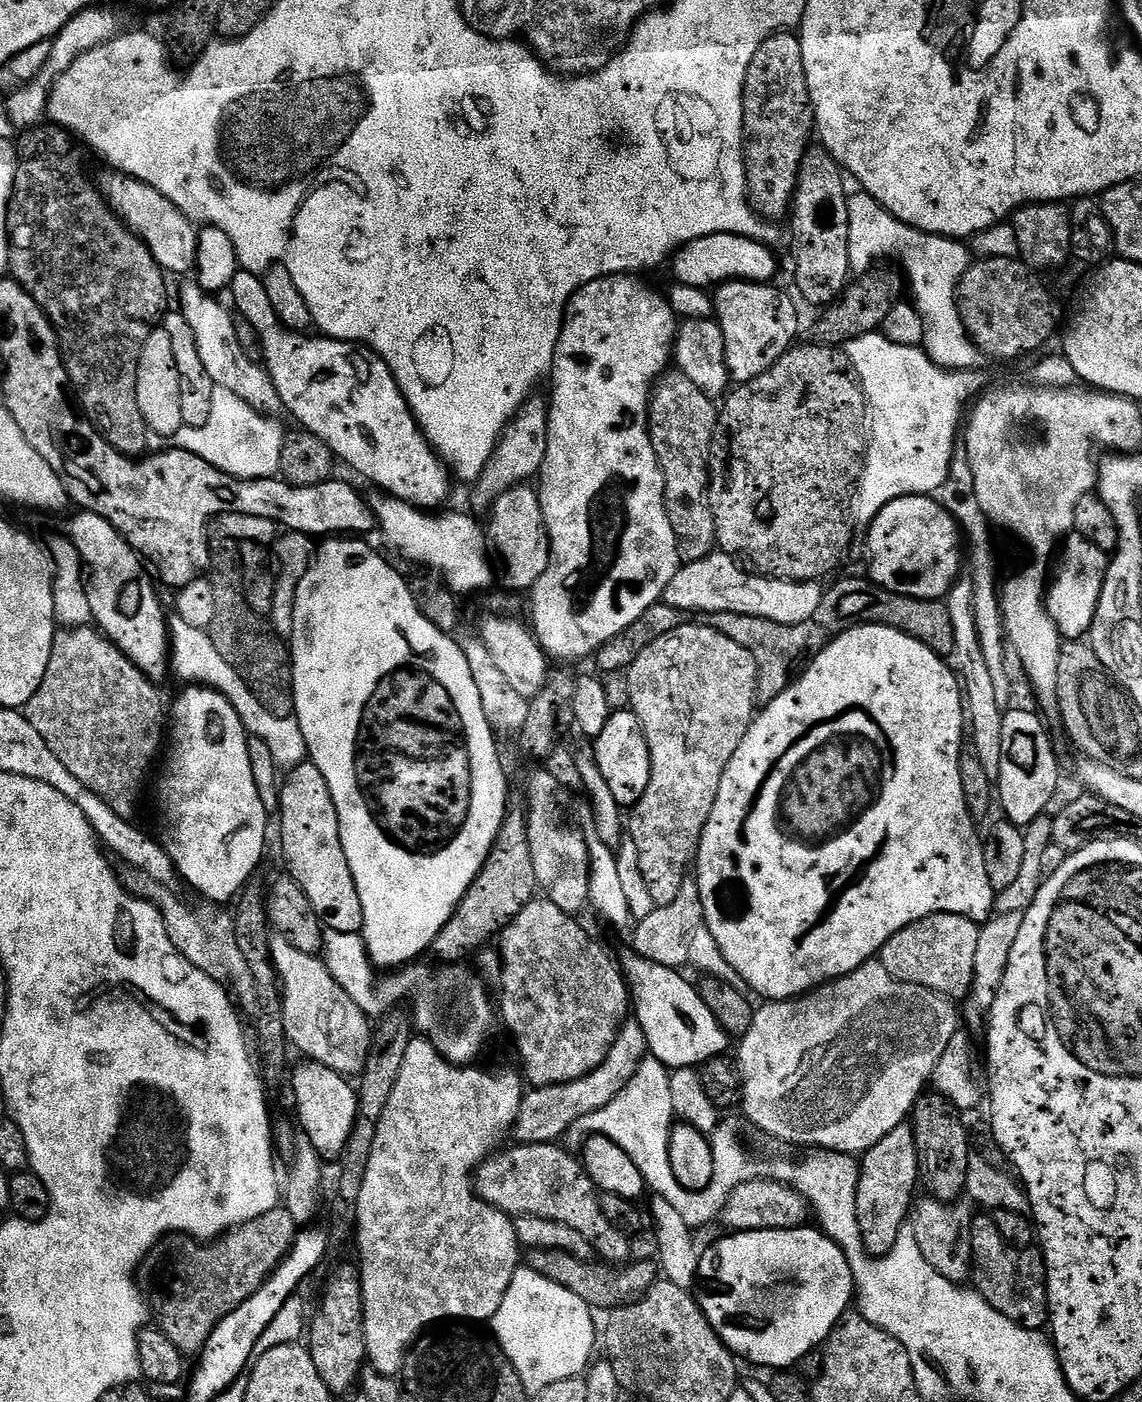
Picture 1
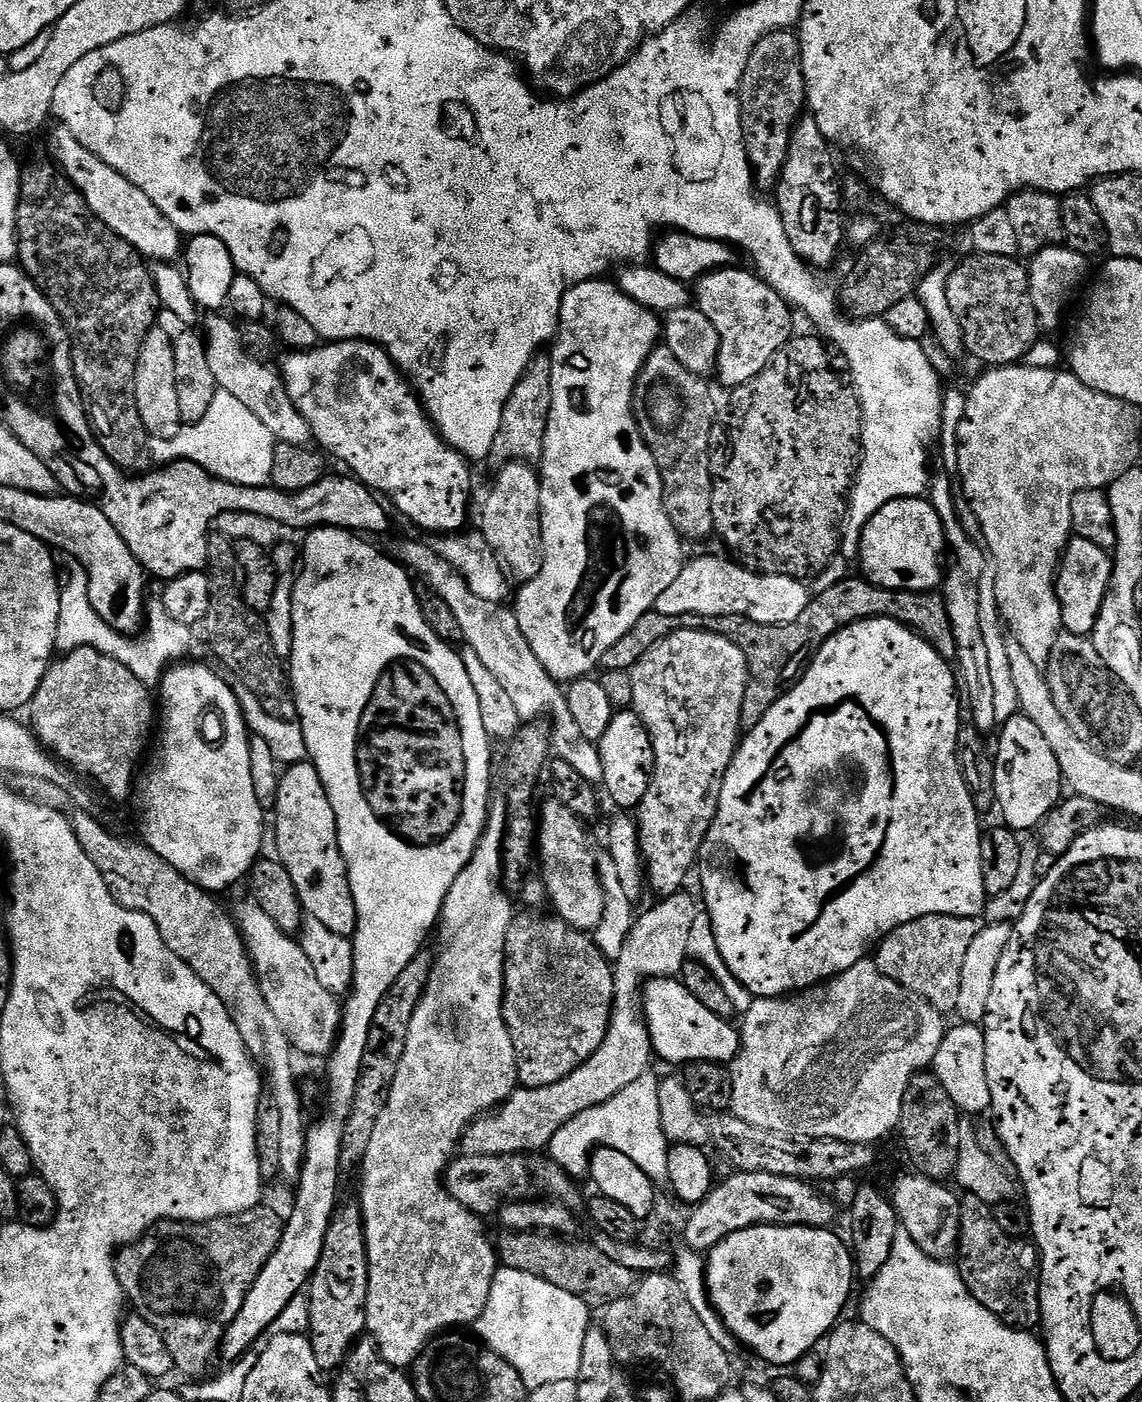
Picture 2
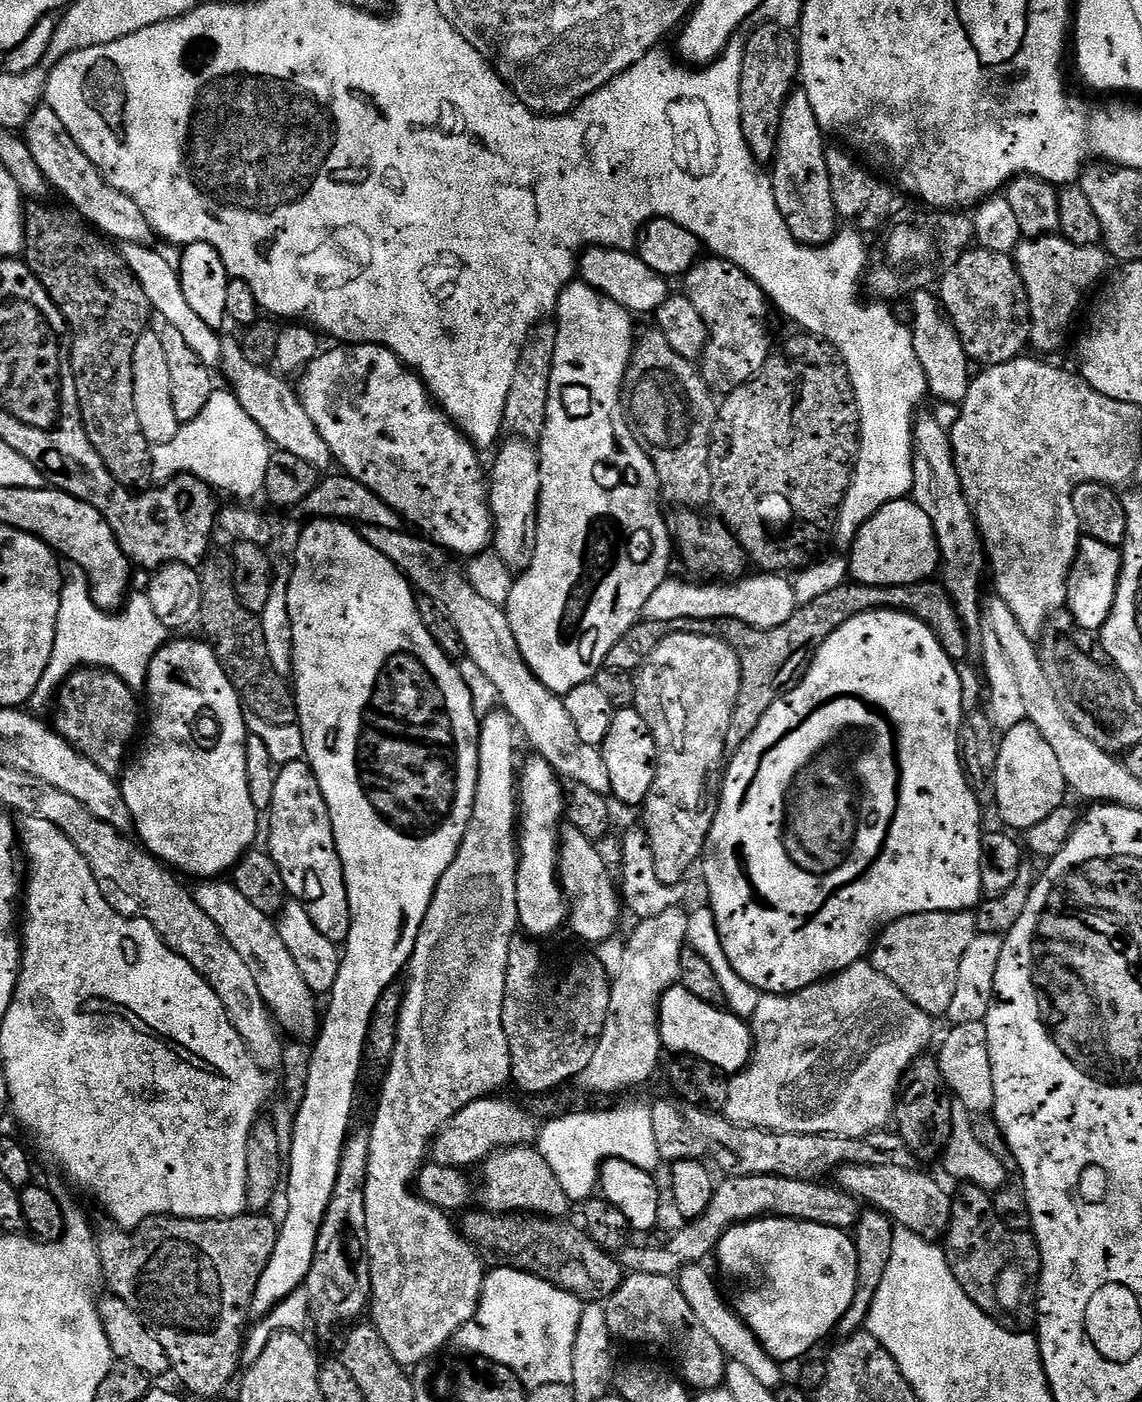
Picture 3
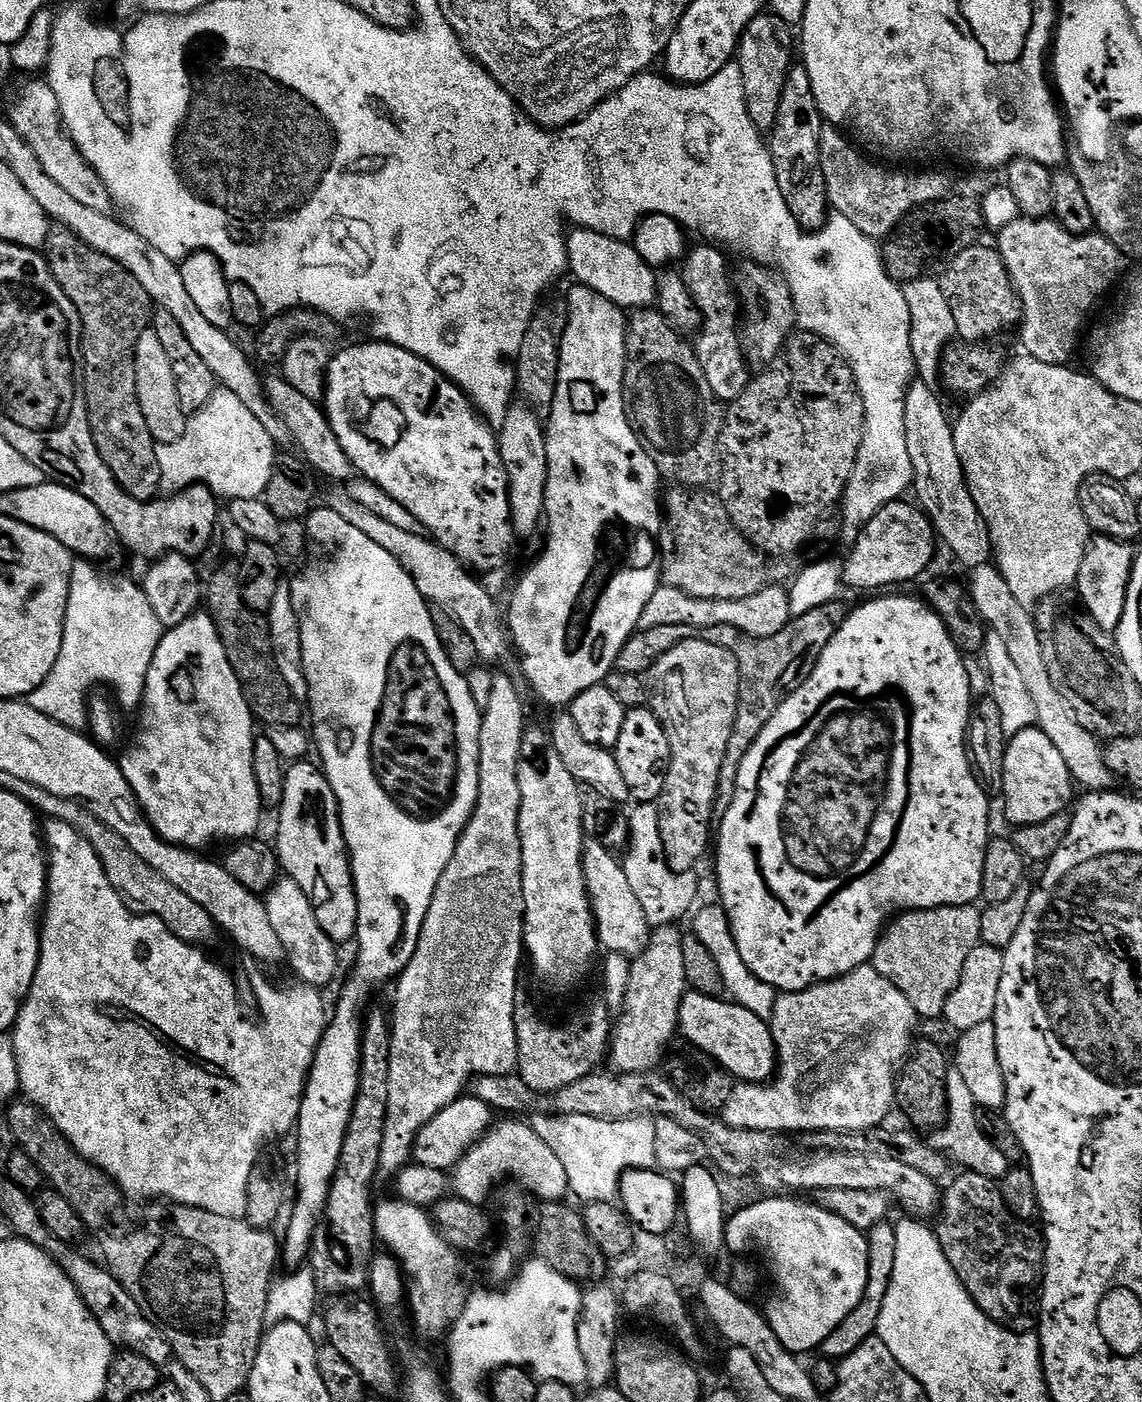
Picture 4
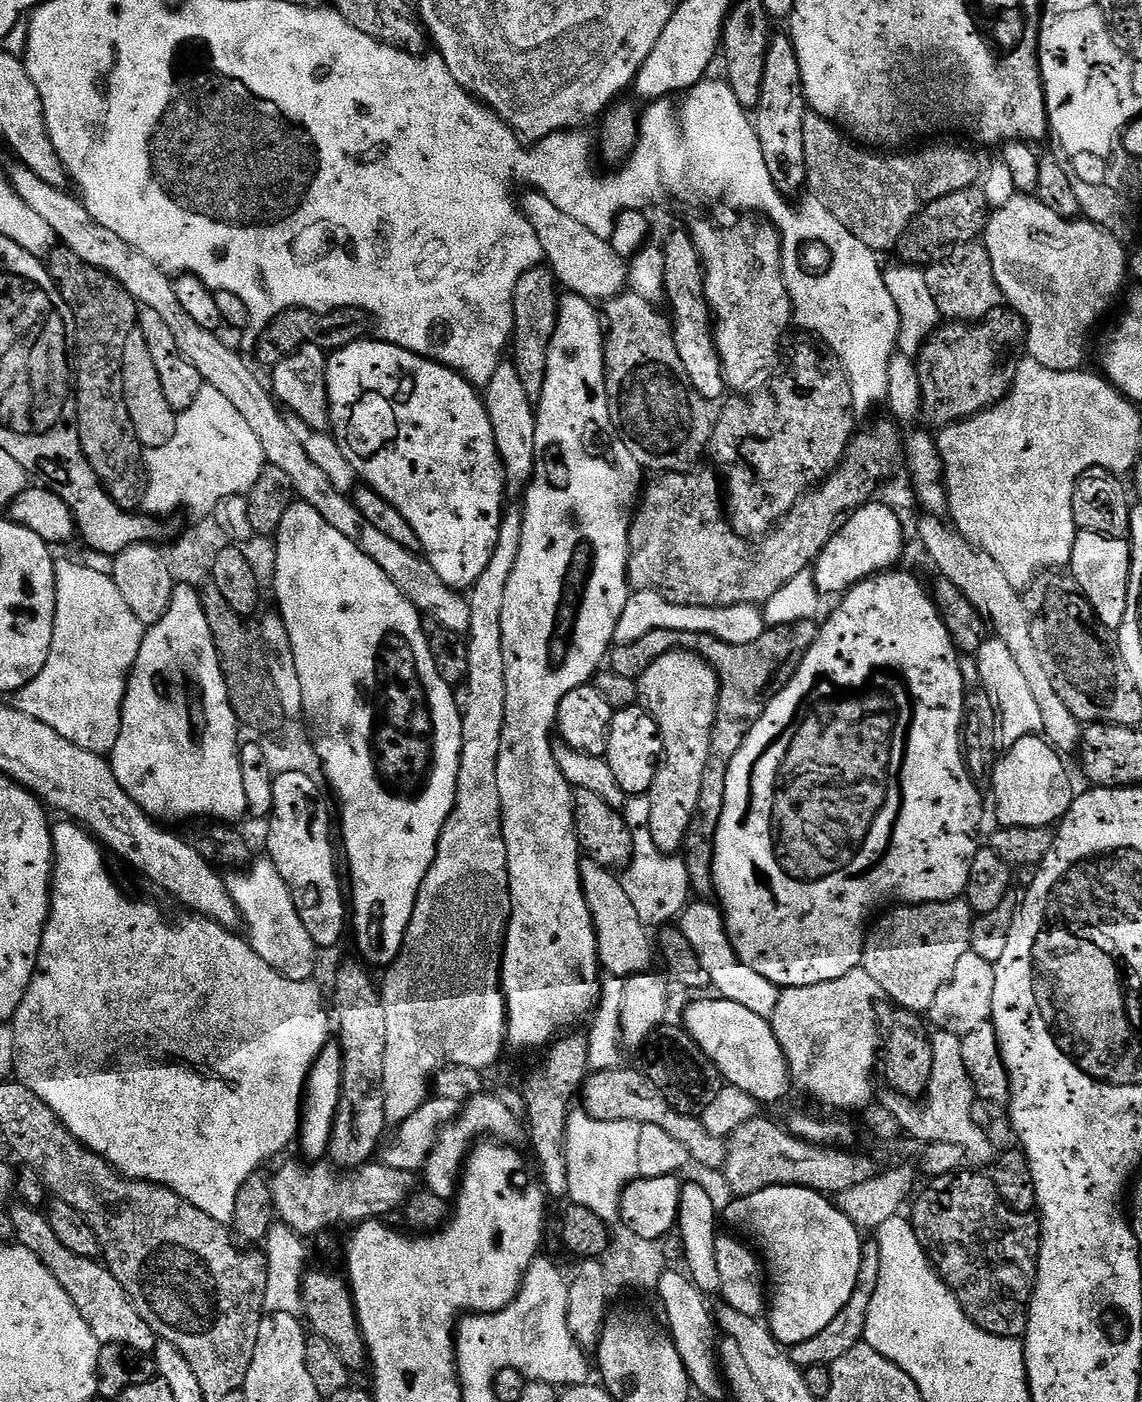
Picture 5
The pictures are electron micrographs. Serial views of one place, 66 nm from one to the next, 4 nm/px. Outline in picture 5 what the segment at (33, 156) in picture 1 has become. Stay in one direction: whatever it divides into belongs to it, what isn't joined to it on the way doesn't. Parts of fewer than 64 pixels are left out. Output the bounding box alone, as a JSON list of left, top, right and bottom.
[46,246,148,512]

